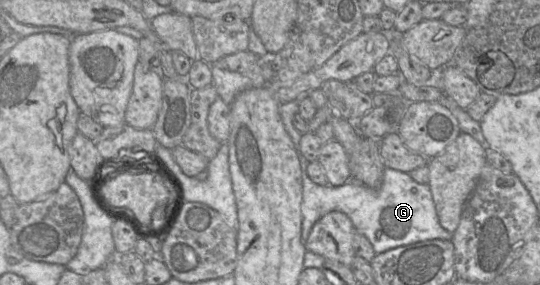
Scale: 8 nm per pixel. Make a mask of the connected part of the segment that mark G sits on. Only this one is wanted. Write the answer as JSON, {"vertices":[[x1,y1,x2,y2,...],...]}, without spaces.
{"vertices":[[301,152,298,158,302,172,301,240,304,245,313,225,331,211,345,213,355,230,370,241,376,254,425,240,451,240,453,233,445,230,439,223,429,185,417,183,408,173,385,167,382,183,378,188,367,187,352,179,340,186,320,186,307,174,309,161]]}

